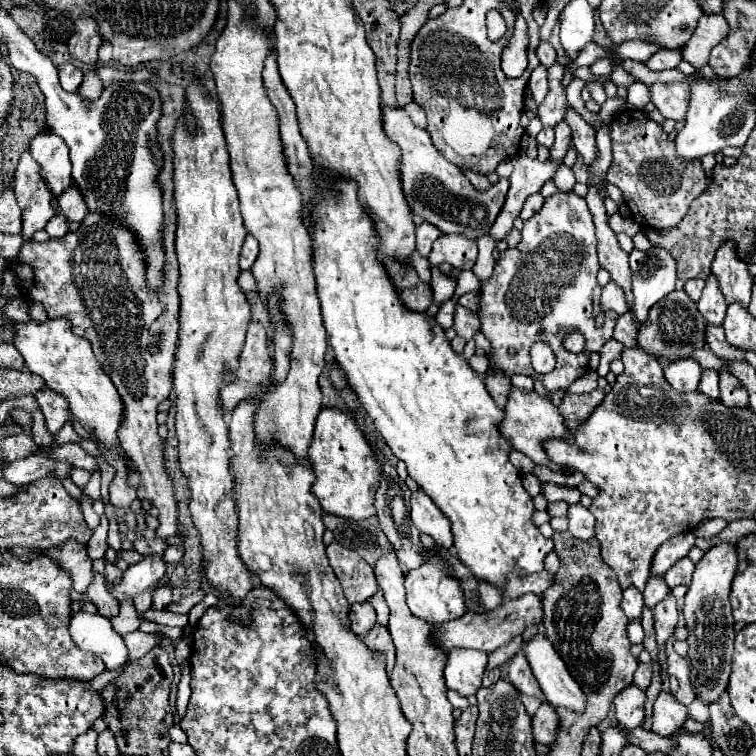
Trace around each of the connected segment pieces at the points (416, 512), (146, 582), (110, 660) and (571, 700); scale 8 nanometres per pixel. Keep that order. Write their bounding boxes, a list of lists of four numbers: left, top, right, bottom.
[[410,491,452,547],[110,555,166,599],[70,611,128,669],[522,633,584,711]]

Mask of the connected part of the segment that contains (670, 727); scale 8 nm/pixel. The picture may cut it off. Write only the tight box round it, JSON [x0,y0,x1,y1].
[652,689,688,735]

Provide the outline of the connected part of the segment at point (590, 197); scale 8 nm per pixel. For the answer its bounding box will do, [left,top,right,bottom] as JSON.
[586,187,634,313]

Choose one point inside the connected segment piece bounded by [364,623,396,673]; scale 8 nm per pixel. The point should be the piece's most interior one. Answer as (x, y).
(378, 637)

